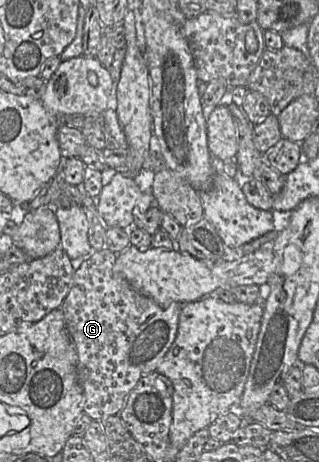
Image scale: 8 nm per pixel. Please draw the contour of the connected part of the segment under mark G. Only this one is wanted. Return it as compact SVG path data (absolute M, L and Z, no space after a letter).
M107 248L92 251L88 257L77 262L72 286L59 307L78 354L77 374L84 392L84 412L97 421L118 415L138 381L157 370L176 338L180 312L183 304L186 304L172 303L168 307L162 307L138 293L115 271L116 258L117 254Z

